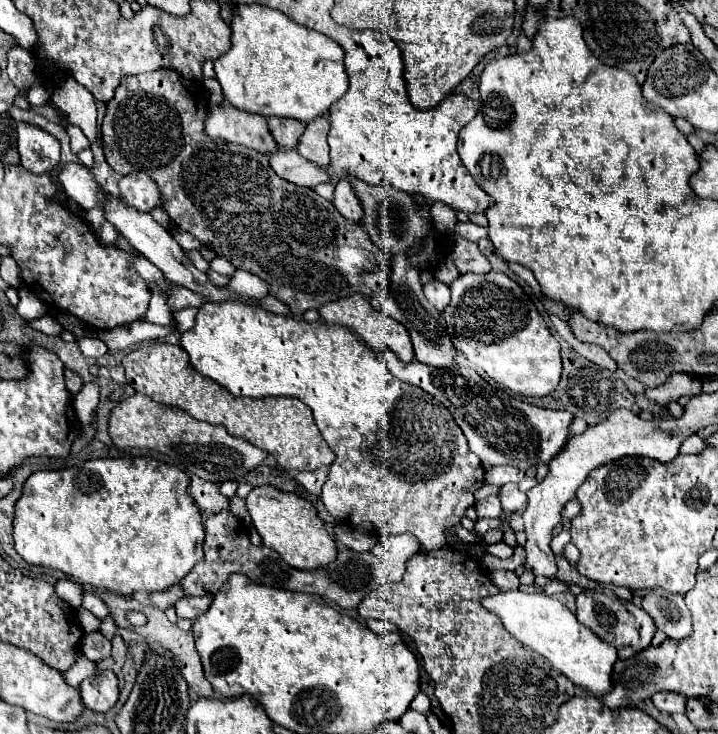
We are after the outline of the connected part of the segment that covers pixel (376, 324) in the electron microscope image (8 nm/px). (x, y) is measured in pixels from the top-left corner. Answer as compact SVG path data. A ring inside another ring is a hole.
M353 293L353 297L343 297L343 299L337 299L337 301L329 301L329 303L319 307L319 313L327 323L335 323L335 325L343 325L343 327L353 329L375 351L383 351L387 347L403 361L413 361L415 359L411 337L409 337L407 329L399 321L385 315L383 311L377 311L371 305L371 299L365 297L363 293Z

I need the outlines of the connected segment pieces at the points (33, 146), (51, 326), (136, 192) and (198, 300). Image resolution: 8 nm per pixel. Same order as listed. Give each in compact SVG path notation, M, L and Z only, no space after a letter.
M19 121L17 123L17 147L21 163L33 173L45 173L59 167L61 143L51 133L37 125Z
M43 315L43 317L39 317L39 319L33 319L33 321L29 321L29 325L31 325L33 329L45 333L45 335L59 335L59 333L63 331L61 325L59 325L53 317L49 317L49 315Z
M133 173L133 175L125 175L119 181L119 189L121 189L121 199L139 209L139 211L149 211L153 207L161 205L159 199L159 189L157 185L151 181L151 177L147 177L147 173Z
M171 289L169 291L169 307L173 309L183 309L183 307L199 307L203 305L206 300L199 294L193 293L191 289Z

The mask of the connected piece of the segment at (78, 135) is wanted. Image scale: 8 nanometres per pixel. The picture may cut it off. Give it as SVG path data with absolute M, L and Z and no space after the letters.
M67 127L67 133L71 137L71 151L73 153L79 153L79 151L83 151L91 145L89 139L83 135L83 131L79 127Z

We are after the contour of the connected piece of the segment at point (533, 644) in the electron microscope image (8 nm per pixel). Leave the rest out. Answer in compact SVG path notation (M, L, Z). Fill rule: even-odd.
M501 591L493 597L485 597L481 605L497 615L503 627L519 639L525 647L543 655L557 671L569 677L577 687L591 691L593 695L603 695L611 689L611 669L617 661L617 653L611 645L595 639L585 625L577 621L577 617L557 599L547 597L543 593L525 593L525 591Z

